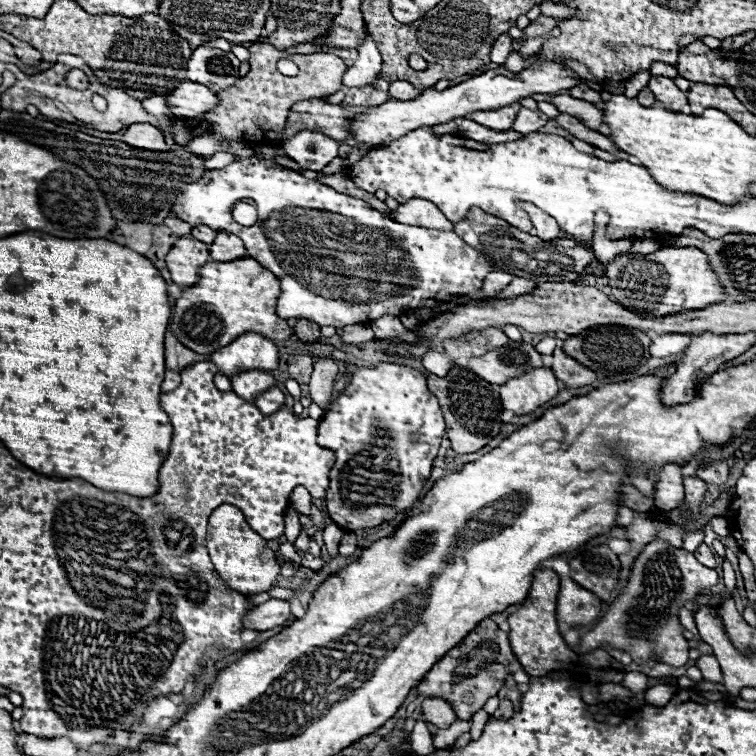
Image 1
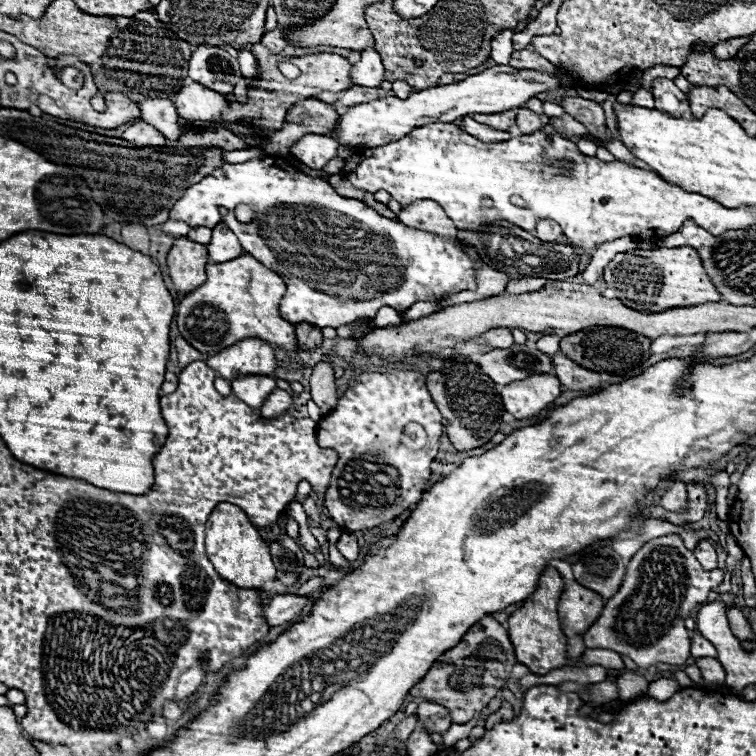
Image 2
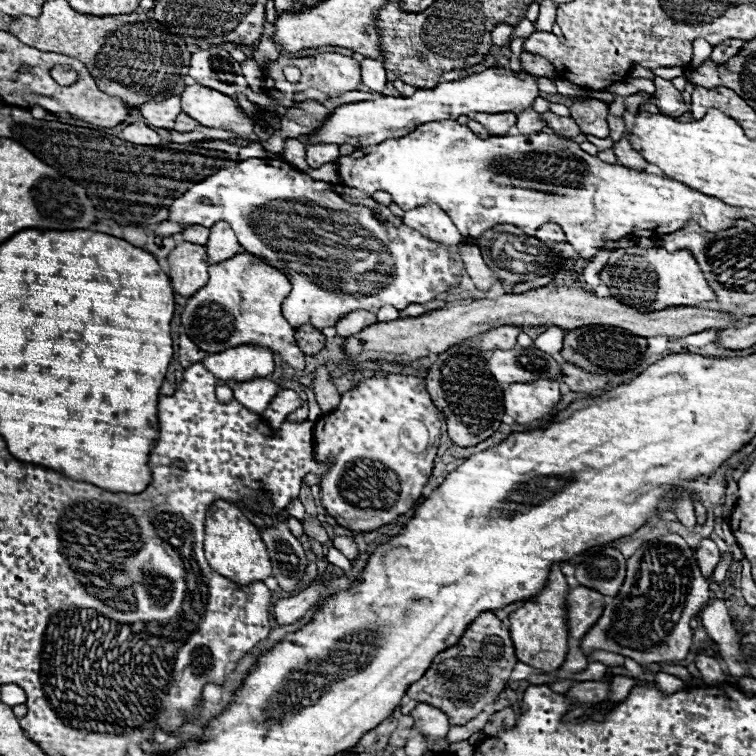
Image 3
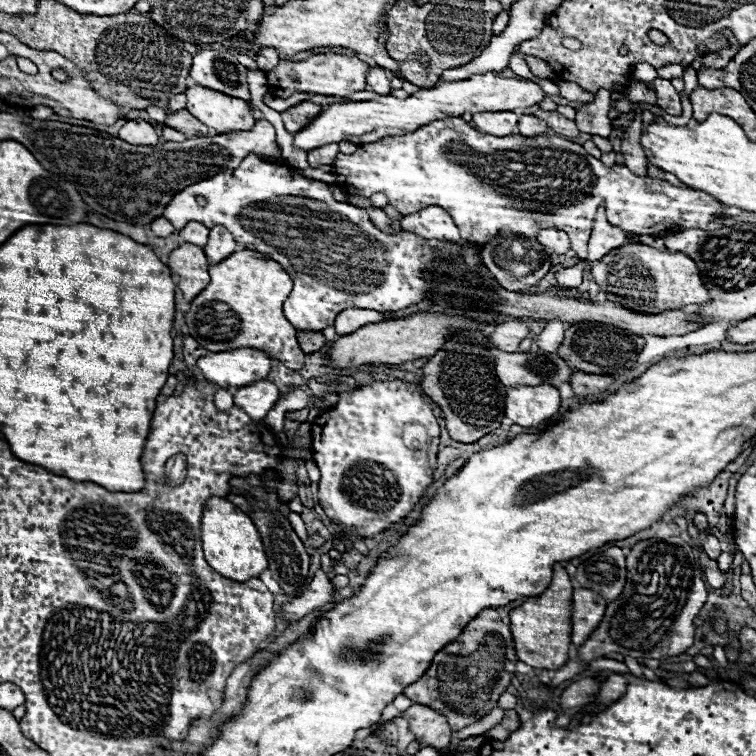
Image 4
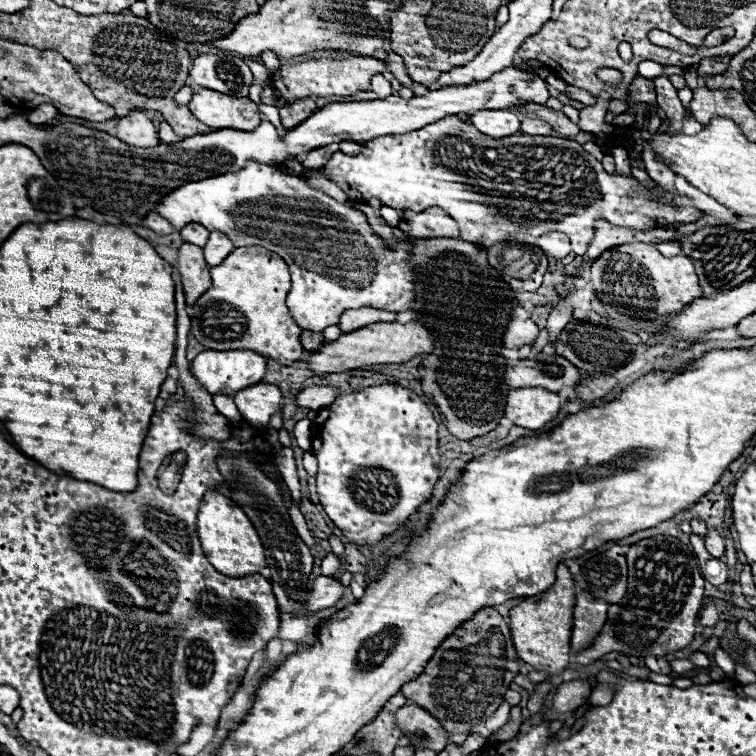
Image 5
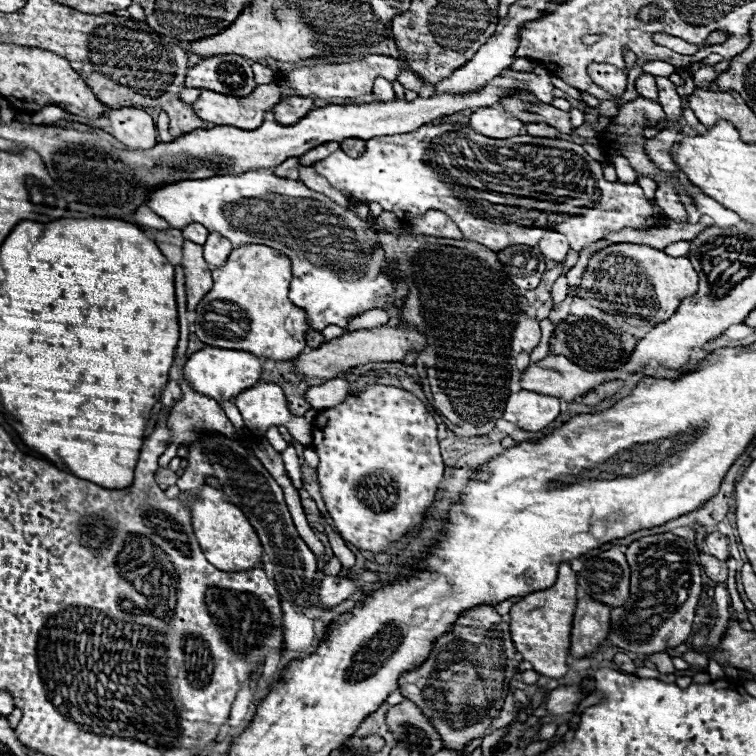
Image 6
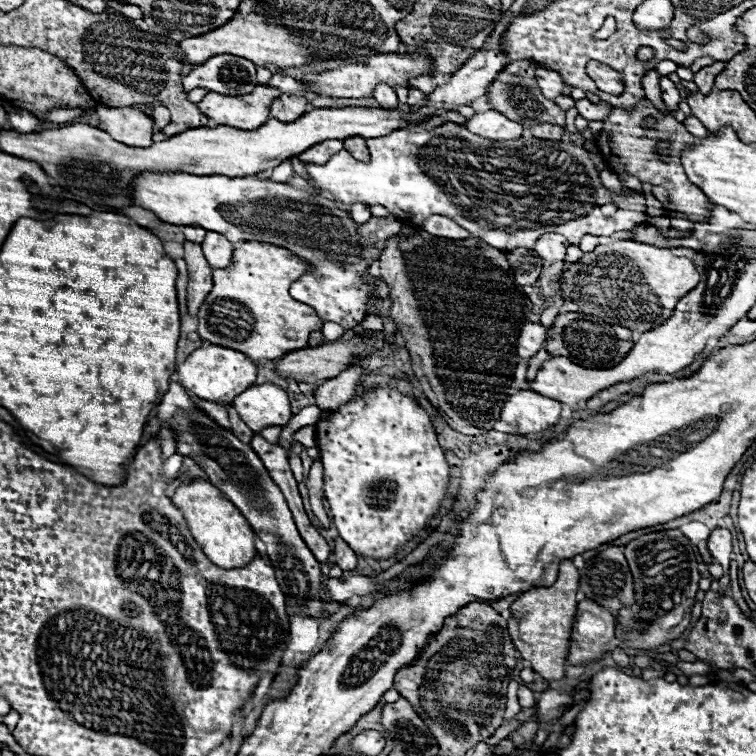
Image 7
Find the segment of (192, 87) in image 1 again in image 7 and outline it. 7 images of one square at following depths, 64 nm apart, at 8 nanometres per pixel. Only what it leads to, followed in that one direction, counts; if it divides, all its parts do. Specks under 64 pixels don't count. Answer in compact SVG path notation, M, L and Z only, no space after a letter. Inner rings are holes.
M258 86L248 96L220 96L218 92L208 92L196 106L216 124L250 130L268 120L268 104L272 104L276 96L280 96L280 92L274 86Z

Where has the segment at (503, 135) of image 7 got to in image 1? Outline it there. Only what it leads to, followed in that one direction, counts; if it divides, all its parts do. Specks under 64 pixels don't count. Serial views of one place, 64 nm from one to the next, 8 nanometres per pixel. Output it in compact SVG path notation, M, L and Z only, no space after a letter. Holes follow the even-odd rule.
M512 104L508 108L496 108L496 110L488 110L488 112L472 112L468 118L490 128L490 130L510 130L514 124L514 118L518 114L522 106L520 104Z

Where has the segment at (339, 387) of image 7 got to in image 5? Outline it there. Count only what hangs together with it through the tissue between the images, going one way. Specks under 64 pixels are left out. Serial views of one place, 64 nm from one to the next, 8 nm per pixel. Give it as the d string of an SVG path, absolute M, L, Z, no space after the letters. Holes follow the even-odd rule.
M310 386L310 388L304 388L294 398L294 404L300 406L300 408L308 408L308 410L322 410L322 408L330 406L338 396L340 396L340 390L338 388Z

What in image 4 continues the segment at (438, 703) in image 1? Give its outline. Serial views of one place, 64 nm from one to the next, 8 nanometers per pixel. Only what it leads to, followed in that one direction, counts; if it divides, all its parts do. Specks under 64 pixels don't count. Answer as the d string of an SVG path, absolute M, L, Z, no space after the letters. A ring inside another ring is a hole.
M412 704L402 716L408 718L410 732L414 732L422 746L430 744L432 748L440 750L450 744L452 730L440 712L432 712L432 708L424 708L422 704Z

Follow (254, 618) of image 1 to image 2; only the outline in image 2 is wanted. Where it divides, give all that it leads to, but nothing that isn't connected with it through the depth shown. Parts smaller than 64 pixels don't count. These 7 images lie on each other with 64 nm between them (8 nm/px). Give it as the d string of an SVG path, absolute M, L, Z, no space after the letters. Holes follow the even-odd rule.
M292 594L274 596L272 600L268 600L264 604L262 616L270 628L282 626L286 622L292 622L302 612L306 602L308 602L308 598L304 598L304 596L292 596Z

